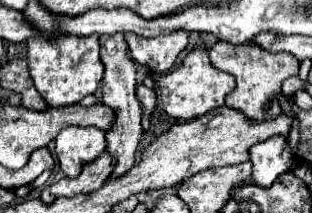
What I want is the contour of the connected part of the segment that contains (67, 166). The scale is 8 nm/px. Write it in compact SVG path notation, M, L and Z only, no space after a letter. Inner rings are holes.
M70 126L64 128L56 138L56 156L62 172L68 178L76 178L84 164L94 162L106 150L104 132L90 126Z

